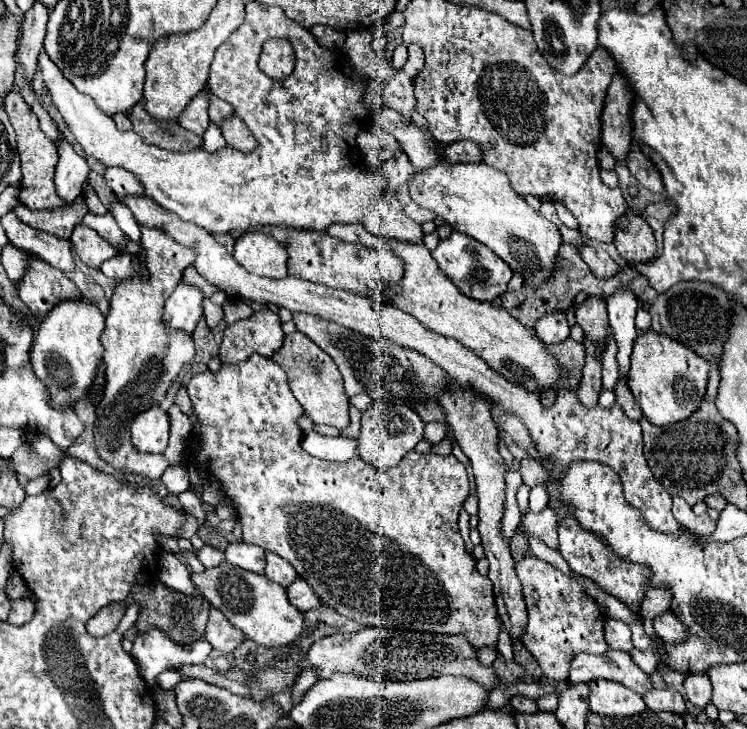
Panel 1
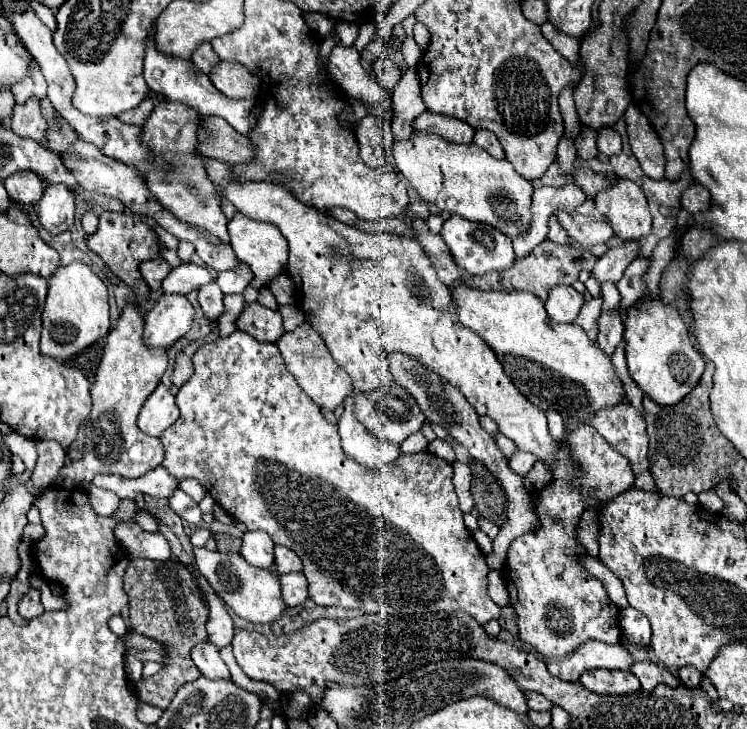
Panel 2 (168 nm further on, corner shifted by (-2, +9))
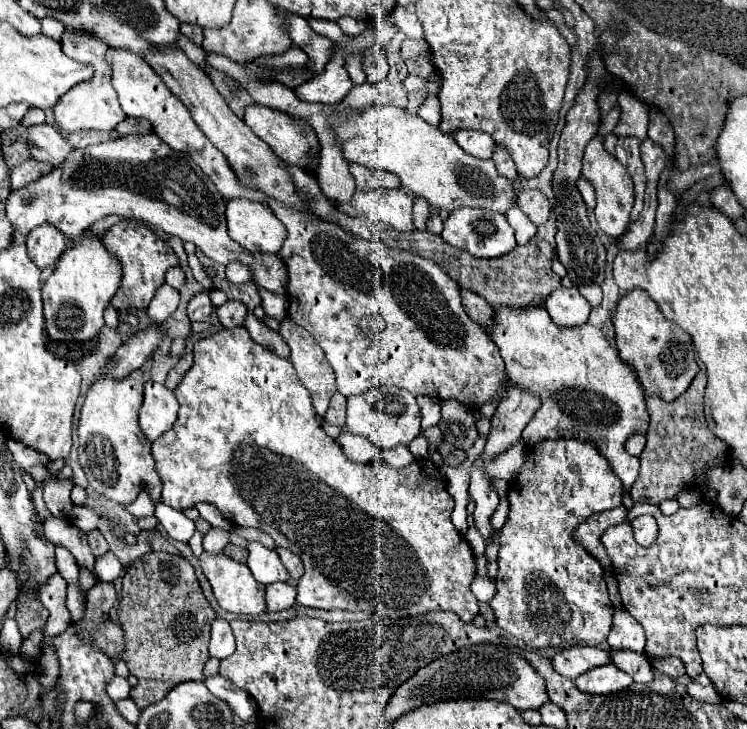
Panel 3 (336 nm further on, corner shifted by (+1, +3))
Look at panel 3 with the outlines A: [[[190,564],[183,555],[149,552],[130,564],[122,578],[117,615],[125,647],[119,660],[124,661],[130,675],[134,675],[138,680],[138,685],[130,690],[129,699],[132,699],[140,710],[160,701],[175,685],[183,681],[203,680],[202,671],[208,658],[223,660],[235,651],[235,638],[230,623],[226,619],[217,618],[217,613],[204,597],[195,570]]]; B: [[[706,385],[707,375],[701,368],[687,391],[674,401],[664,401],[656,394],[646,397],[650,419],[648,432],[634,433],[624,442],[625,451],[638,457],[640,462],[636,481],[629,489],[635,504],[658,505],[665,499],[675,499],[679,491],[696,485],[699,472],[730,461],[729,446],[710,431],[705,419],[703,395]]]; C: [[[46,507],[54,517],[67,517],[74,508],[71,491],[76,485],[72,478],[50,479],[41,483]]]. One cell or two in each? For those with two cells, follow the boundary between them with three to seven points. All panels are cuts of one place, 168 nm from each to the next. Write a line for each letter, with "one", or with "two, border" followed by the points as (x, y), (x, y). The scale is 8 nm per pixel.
A: two, border (216, 617), (210, 625), (207, 647), (210, 657)
B: two, border (645, 433), (645, 443), (638, 457)
C: one

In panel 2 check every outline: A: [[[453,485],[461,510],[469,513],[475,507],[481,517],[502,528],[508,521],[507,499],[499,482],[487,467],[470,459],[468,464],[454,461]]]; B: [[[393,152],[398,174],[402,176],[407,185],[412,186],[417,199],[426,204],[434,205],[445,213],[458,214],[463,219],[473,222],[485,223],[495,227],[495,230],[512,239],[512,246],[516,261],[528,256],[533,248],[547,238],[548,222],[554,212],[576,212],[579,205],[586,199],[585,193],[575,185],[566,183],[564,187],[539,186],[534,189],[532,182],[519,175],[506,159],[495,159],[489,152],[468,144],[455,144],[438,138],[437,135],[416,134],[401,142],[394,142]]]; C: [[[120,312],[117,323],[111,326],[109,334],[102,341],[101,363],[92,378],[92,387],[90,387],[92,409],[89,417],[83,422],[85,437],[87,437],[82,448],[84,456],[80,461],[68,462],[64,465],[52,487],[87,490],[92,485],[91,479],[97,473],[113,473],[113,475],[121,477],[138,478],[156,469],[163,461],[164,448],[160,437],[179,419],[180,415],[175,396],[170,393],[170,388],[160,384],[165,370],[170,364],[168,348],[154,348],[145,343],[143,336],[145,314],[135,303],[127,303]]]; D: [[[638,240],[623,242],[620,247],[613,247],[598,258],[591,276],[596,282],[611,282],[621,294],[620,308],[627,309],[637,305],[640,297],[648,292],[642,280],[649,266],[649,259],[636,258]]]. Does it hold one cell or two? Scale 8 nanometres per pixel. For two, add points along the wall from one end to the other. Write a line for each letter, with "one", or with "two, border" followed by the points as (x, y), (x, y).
A: two, border (468, 464), (471, 472), (469, 490), (474, 506)
B: two, border (534, 189), (531, 194), (531, 220), (529, 228), (525, 233), (515, 236), (512, 240)
C: two, border (160, 384), (144, 401), (135, 421), (136, 426), (142, 432), (159, 438)
D: two, border (635, 257), (623, 272), (616, 285)

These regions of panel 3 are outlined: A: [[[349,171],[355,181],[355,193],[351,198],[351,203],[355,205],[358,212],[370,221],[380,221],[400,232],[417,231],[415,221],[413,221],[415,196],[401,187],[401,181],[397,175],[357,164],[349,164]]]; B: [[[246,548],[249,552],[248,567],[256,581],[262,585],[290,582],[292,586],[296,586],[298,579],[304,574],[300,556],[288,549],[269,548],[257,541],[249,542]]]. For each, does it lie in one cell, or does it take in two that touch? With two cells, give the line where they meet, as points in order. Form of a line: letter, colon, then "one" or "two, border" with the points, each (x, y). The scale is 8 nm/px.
A: two, border (400, 186), (377, 188), (355, 192)
B: two, border (275, 548), (275, 552), (287, 570), (289, 581)

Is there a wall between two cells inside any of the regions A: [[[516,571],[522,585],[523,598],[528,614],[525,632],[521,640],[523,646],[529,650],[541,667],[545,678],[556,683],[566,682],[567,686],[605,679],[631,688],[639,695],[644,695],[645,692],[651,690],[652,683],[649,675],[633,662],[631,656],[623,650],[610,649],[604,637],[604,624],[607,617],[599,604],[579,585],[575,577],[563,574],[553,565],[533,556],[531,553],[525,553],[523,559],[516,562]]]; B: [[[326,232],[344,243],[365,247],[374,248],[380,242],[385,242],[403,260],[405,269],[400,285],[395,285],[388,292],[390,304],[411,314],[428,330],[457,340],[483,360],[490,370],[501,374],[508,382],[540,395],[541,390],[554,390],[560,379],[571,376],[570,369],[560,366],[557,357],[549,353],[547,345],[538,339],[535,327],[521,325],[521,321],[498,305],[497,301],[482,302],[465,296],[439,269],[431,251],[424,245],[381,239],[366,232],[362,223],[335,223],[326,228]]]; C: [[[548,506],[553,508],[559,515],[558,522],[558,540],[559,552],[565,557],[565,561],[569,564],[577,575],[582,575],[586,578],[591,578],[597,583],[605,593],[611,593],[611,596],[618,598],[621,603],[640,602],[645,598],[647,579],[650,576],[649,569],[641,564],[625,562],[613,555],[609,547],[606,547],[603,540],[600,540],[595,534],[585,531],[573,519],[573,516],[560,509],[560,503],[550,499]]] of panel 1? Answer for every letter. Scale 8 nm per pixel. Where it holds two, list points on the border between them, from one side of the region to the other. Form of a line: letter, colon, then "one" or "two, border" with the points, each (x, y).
A: two, border (609, 649), (603, 653), (596, 654), (584, 651), (579, 653), (571, 661), (566, 681)
B: one
C: one

